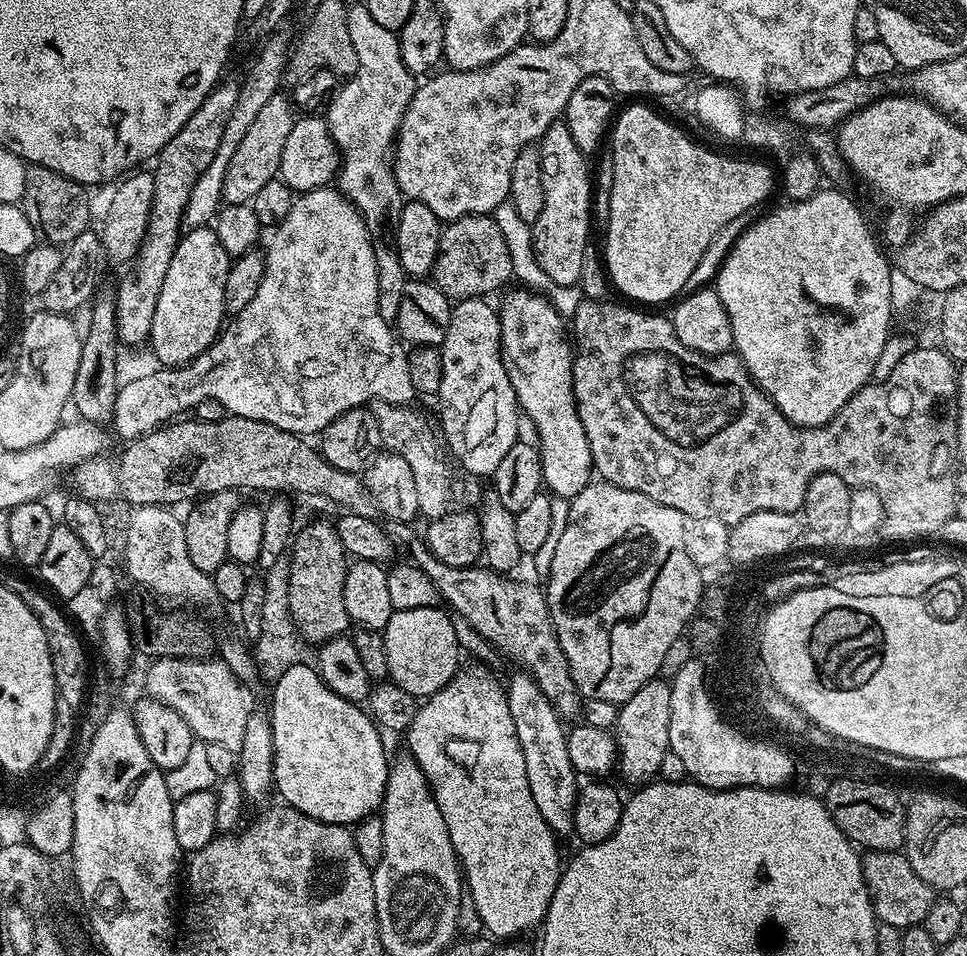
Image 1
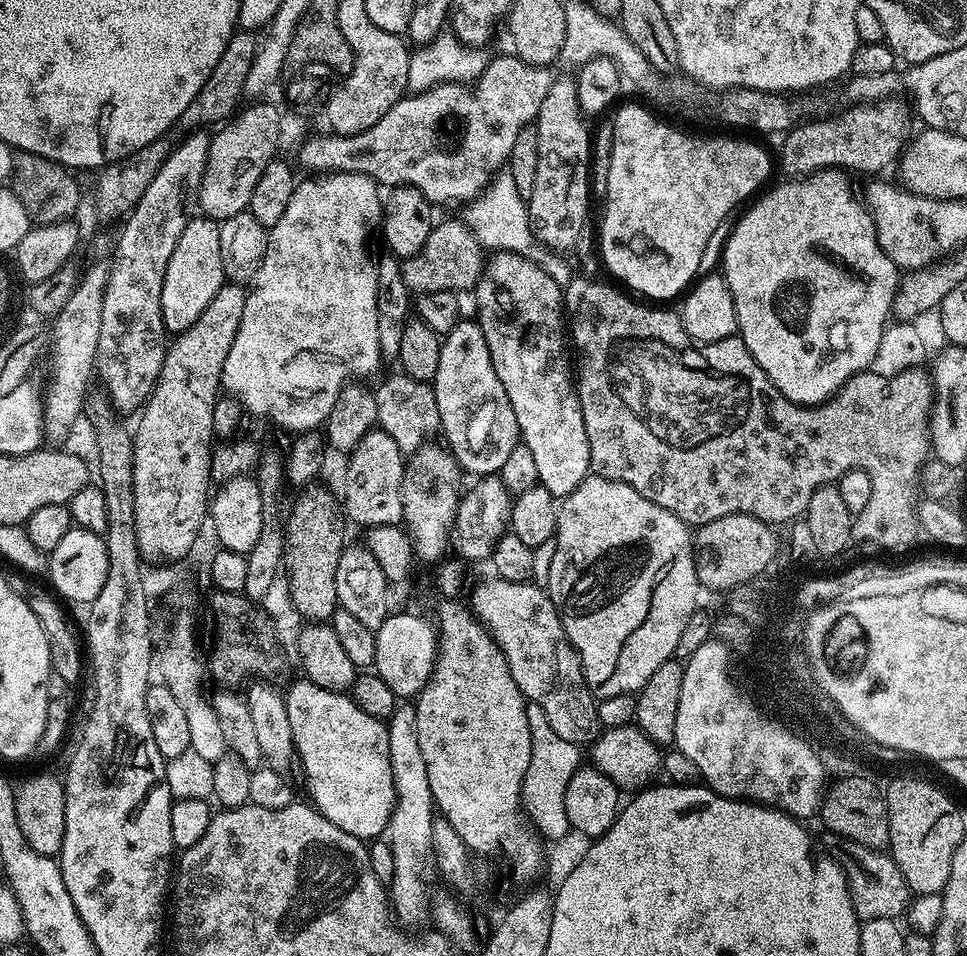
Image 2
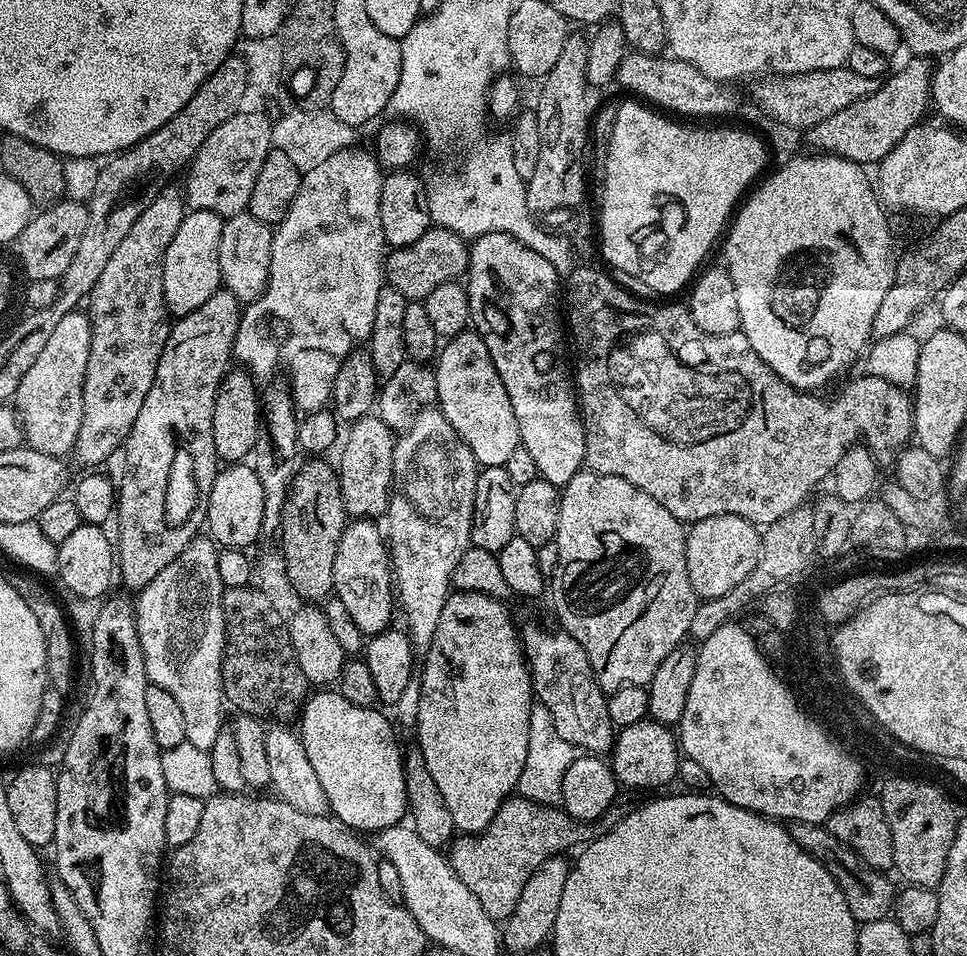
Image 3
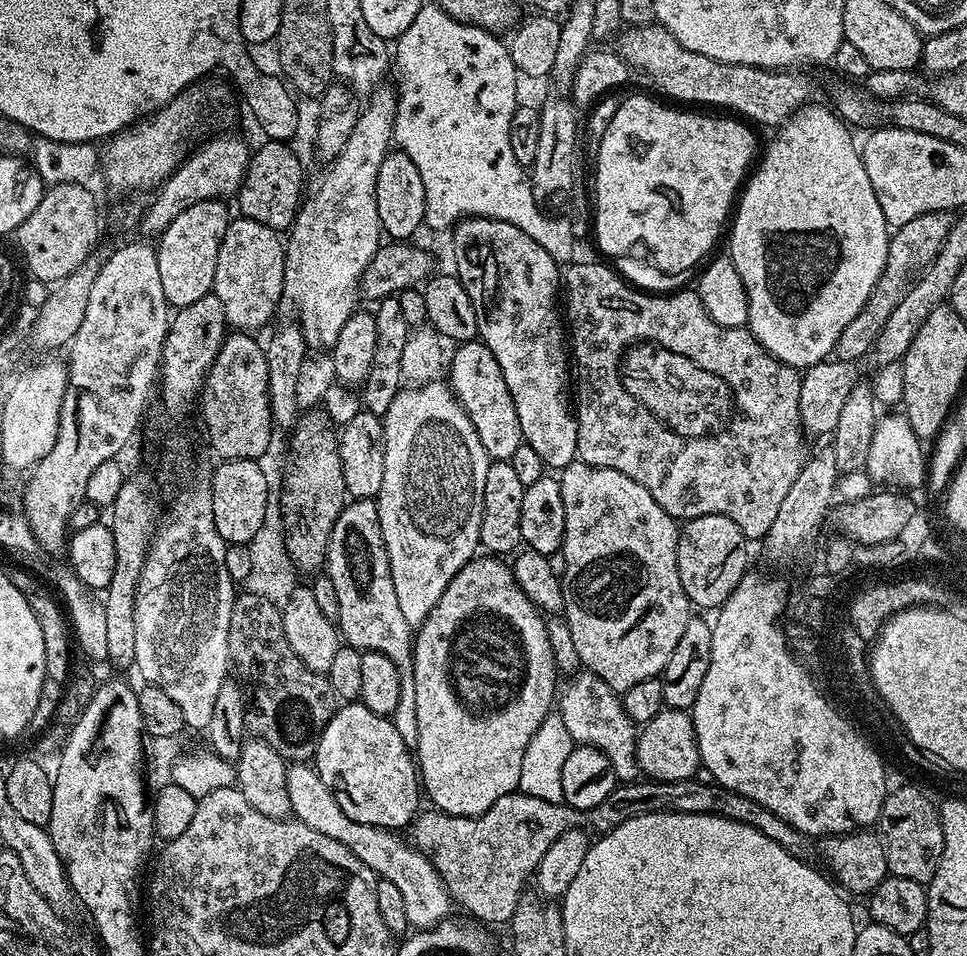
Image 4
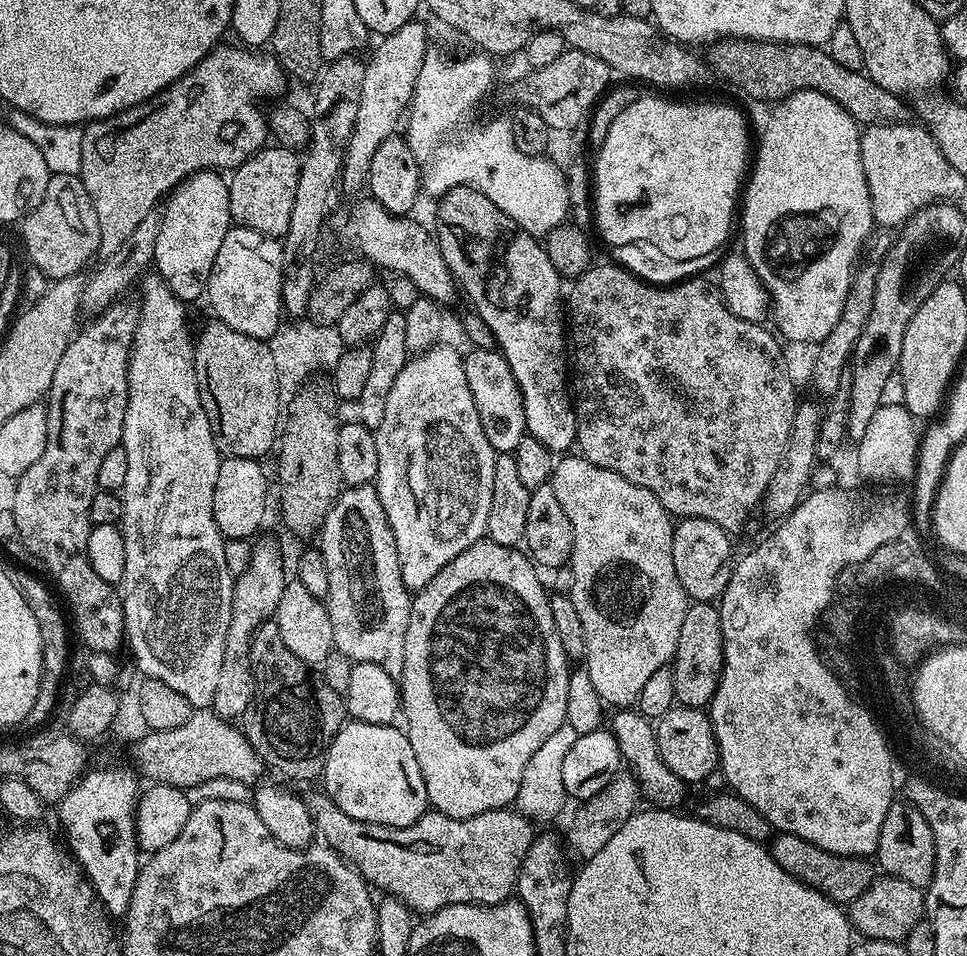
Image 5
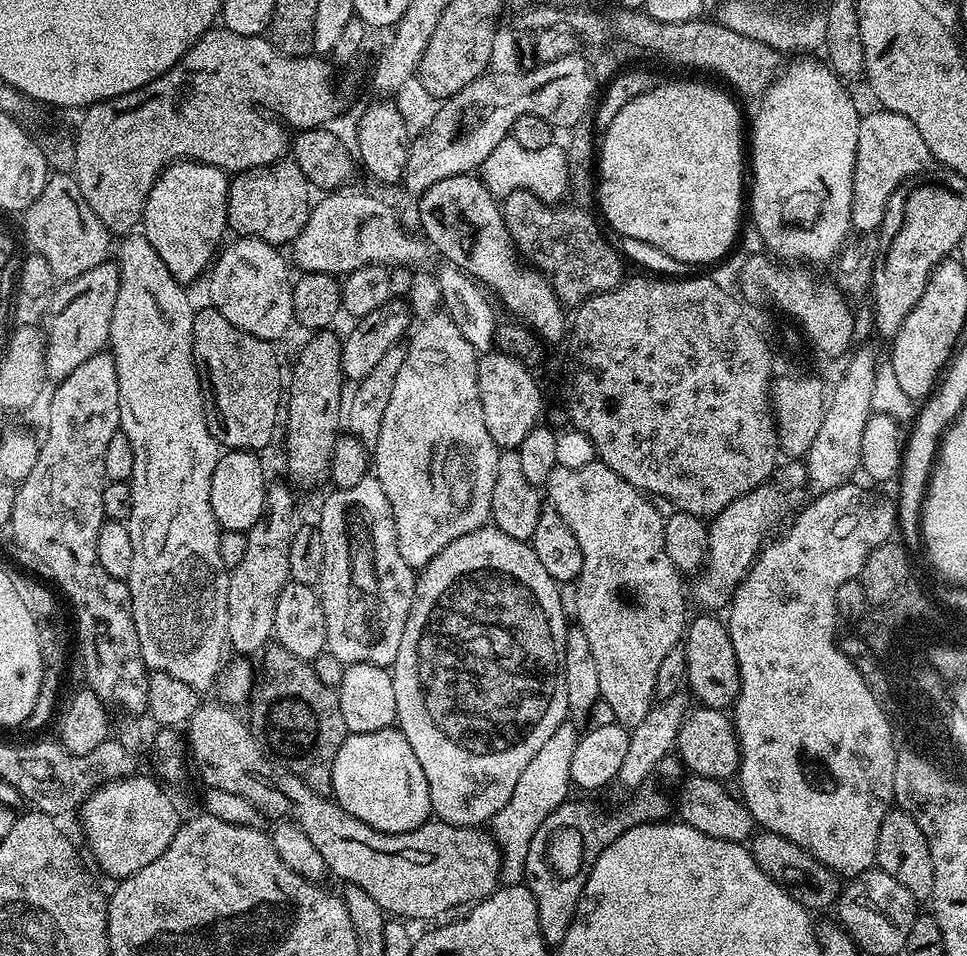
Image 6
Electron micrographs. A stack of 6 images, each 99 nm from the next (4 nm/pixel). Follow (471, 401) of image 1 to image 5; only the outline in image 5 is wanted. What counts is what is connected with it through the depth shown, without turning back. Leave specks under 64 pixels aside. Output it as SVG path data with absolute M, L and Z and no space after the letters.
M473 347L463 353L463 358L466 386L470 386L470 394L474 394L474 406L478 410L478 418L482 422L482 430L490 446L497 454L515 452L518 442L522 442L528 427L526 410L522 406L522 390L518 390L514 370L510 370L506 358L496 348Z

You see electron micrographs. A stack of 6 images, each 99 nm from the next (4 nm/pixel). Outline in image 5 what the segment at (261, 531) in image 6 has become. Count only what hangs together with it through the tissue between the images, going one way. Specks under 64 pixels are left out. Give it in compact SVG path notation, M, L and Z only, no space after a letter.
M275 539L259 540L252 545L250 566L246 566L242 575L235 577L232 585L232 613L230 630L226 634L226 654L222 658L222 670L218 673L211 707L211 711L229 722L239 721L252 704L256 683L250 662L250 642L258 626L269 623L275 617L278 598L282 598L282 590L286 583L279 543Z

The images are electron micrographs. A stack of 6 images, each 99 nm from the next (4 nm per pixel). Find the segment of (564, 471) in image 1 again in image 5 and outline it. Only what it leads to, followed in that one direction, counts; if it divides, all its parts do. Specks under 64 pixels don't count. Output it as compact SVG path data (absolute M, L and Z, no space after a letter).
M452 188L444 196L439 197L436 208L436 228L434 227L434 239L440 245L440 253L446 262L446 266L452 271L457 285L468 295L468 300L473 304L471 306L474 312L481 316L482 322L486 322L493 331L496 339L496 348L504 355L506 362L510 366L510 370L514 370L514 378L518 382L518 390L522 390L522 406L526 410L526 426L528 427L527 435L538 438L538 442L542 442L542 446L546 446L553 454L564 454L569 451L568 447L576 444L576 409L574 407L573 397L570 395L570 372L564 369L564 356L566 360L566 312L562 307L562 292L560 296L560 283L562 277L560 271L554 266L554 262L550 262L547 247L537 237L529 234L526 230L519 228L513 220L506 214L502 214L502 210L498 210L498 206L494 206L494 202L490 202L490 198L486 198L484 194L473 188Z

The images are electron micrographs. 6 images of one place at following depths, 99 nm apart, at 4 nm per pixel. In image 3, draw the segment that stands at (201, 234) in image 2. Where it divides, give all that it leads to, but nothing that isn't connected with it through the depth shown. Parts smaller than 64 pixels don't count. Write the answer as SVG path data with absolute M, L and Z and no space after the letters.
M210 210L189 211L182 218L170 246L166 246L162 286L164 301L173 317L179 318L190 314L190 310L198 310L198 306L202 306L202 302L221 287L218 246L222 242L224 221L225 217Z

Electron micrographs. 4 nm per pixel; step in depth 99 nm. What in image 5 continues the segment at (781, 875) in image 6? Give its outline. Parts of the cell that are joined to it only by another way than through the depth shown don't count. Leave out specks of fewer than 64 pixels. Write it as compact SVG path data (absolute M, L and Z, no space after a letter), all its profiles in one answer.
M776 832L770 841L770 851L774 862L778 862L782 870L786 870L806 886L818 890L826 898L841 906L853 904L878 876L871 859L863 856L830 854L830 850L822 850L789 832Z

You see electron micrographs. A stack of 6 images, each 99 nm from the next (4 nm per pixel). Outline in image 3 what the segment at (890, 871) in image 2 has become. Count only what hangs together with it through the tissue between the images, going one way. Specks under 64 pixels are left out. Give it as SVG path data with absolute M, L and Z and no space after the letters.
M794 820L787 825L787 829L790 838L794 838L794 842L802 846L802 850L809 852L814 859L822 862L822 866L826 866L826 870L830 870L830 874L844 891L850 914L857 922L863 925L871 920L887 917L893 911L897 885L892 885L884 877L887 875L881 869L871 868L869 864L865 864L864 859L854 849L841 844L840 839L832 833L831 827Z

